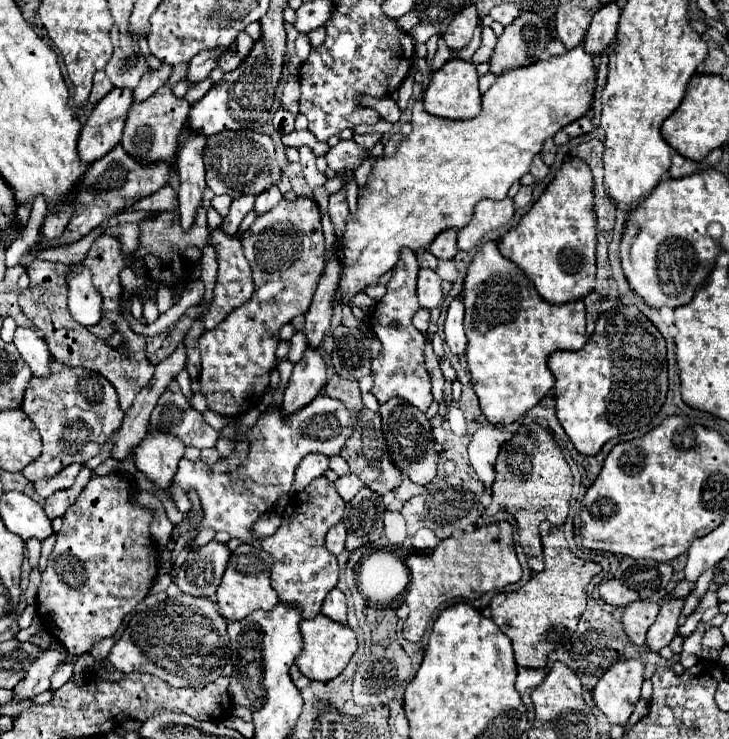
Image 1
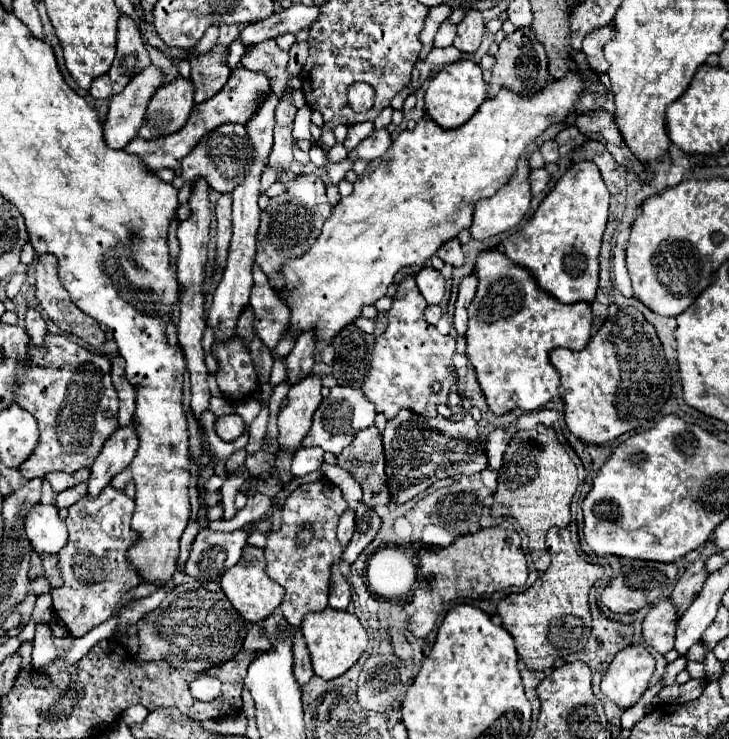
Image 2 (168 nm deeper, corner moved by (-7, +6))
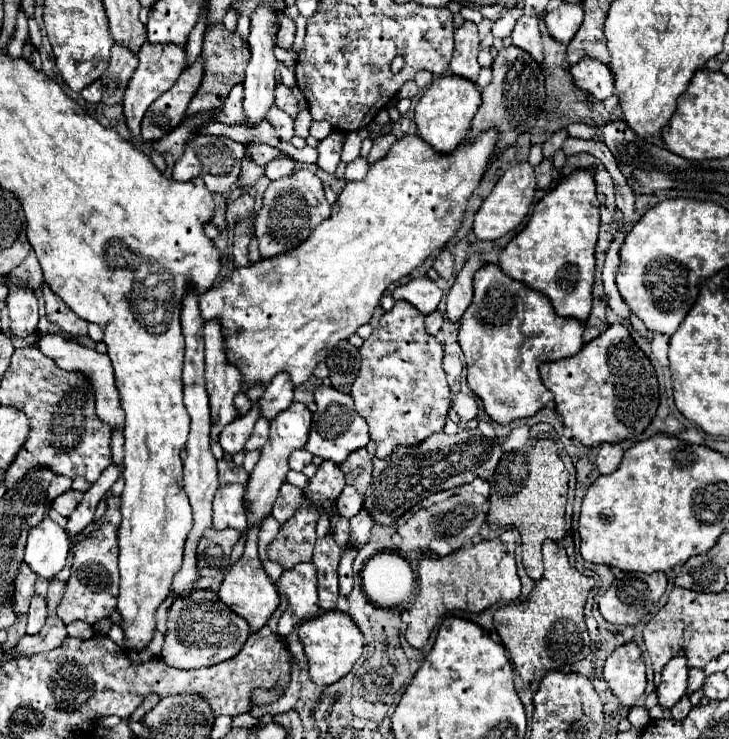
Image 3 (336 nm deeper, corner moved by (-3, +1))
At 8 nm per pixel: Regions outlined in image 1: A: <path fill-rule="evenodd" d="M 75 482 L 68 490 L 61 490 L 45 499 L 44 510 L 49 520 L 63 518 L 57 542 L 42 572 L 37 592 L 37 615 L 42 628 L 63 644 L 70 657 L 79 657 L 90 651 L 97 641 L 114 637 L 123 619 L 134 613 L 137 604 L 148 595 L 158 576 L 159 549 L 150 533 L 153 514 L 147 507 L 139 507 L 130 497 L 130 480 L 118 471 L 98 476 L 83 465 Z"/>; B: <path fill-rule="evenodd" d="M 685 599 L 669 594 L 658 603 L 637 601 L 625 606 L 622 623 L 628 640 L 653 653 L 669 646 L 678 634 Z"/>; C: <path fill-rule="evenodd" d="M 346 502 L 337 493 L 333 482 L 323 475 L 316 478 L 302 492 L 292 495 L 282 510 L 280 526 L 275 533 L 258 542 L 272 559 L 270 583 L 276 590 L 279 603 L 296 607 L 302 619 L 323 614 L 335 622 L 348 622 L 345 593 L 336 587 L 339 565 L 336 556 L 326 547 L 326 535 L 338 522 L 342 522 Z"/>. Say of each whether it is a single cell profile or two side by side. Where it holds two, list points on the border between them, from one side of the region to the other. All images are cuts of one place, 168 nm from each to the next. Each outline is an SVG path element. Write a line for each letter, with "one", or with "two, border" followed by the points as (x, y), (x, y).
A: two, border (92, 473), (84, 488), (64, 511), (62, 516)
B: two, border (658, 603), (659, 608), (654, 622), (646, 631), (645, 647)
C: two, border (336, 587), (322, 600), (320, 612)

